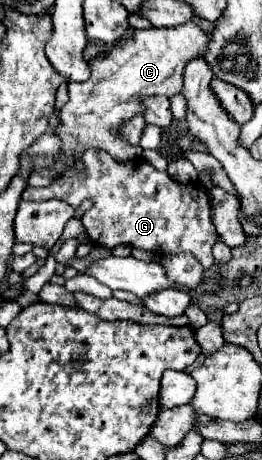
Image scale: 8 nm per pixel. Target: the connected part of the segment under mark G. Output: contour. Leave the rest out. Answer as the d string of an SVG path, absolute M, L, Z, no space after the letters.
M96 149L86 151L82 161L84 161L84 167L86 167L82 173L68 171L68 175L64 175L60 181L50 183L48 187L26 189L22 193L22 199L24 201L60 199L60 201L66 201L72 207L78 207L78 203L82 203L84 199L92 199L94 205L92 205L90 211L84 211L82 225L86 227L86 233L90 235L94 245L108 247L108 249L114 249L116 245L130 245L130 247L136 247L136 249L144 249L144 251L152 251L152 253L164 253L164 255L192 253L202 263L204 269L214 265L212 247L218 243L218 233L212 225L210 199L208 199L208 191L206 191L204 185L200 185L198 181L180 183L180 181L170 179L170 175L166 171L158 171L146 161L120 163L114 157L110 157L108 153L96 151Z

